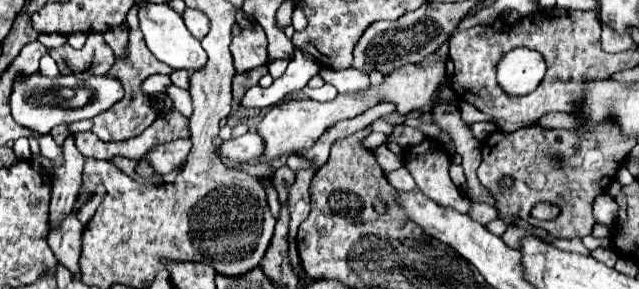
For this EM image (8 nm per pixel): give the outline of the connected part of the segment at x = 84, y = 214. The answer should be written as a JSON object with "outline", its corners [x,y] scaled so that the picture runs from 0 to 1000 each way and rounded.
{"outline":[[[153,651],[153,671],[147,678],[147,692],[141,692],[141,699],[136,699],[130,709],[127,727],[121,737],[121,751],[124,747],[125,768],[135,782],[138,768],[141,768],[141,754],[144,754],[144,740],[150,734],[150,720],[153,720],[153,706],[160,699],[160,651]]]}

